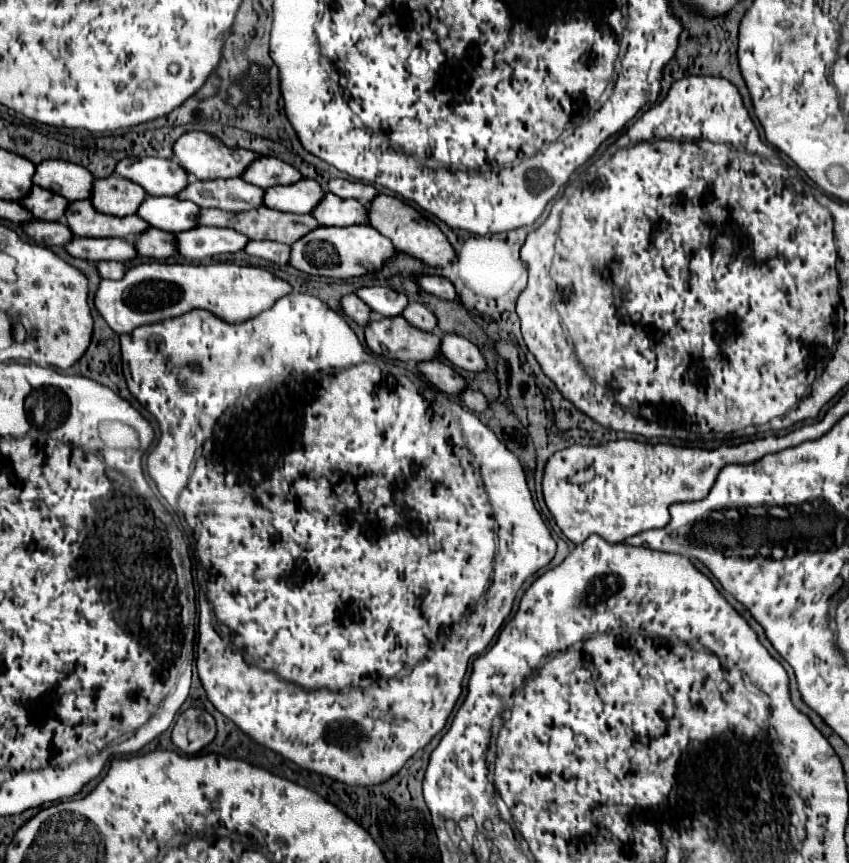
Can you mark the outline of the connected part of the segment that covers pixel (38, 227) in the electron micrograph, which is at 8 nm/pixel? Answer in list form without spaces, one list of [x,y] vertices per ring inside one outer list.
[[[35,220],[29,224],[23,224],[23,230],[33,242],[43,244],[43,246],[65,246],[67,240],[71,242],[75,238],[65,222]]]

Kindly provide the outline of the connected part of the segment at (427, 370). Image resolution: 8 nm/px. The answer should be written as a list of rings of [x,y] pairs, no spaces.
[[[431,360],[429,364],[417,364],[417,368],[441,392],[459,396],[467,388],[465,378],[459,372],[455,372],[453,368],[449,368],[447,364],[439,362],[439,360]]]

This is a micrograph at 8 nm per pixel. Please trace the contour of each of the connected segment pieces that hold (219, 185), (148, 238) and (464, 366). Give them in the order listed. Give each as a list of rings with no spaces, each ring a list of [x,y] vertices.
[[[229,178],[229,180],[207,180],[207,182],[193,180],[193,182],[189,182],[189,188],[185,188],[185,192],[181,192],[181,196],[177,196],[177,198],[191,200],[201,208],[219,208],[219,210],[227,210],[227,212],[247,212],[247,210],[253,210],[253,208],[261,208],[263,206],[263,196],[265,196],[263,188],[253,186],[253,184],[249,184],[241,178]]]
[[[149,228],[149,232],[145,232],[145,236],[141,236],[141,238],[137,236],[135,244],[137,244],[137,250],[141,256],[155,258],[155,260],[167,260],[167,258],[179,254],[175,234],[157,230],[157,228]]]
[[[443,336],[441,338],[441,356],[447,358],[453,366],[461,368],[461,370],[469,370],[469,372],[483,372],[487,370],[487,362],[481,354],[481,350],[461,338],[461,336]]]

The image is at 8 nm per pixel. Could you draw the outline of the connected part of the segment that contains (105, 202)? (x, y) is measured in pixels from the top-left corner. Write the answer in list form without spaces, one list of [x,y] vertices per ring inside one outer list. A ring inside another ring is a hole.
[[[117,174],[93,182],[93,196],[91,196],[93,206],[99,212],[105,212],[111,216],[135,214],[145,198],[147,198],[147,192],[139,184],[127,178],[121,178]]]

